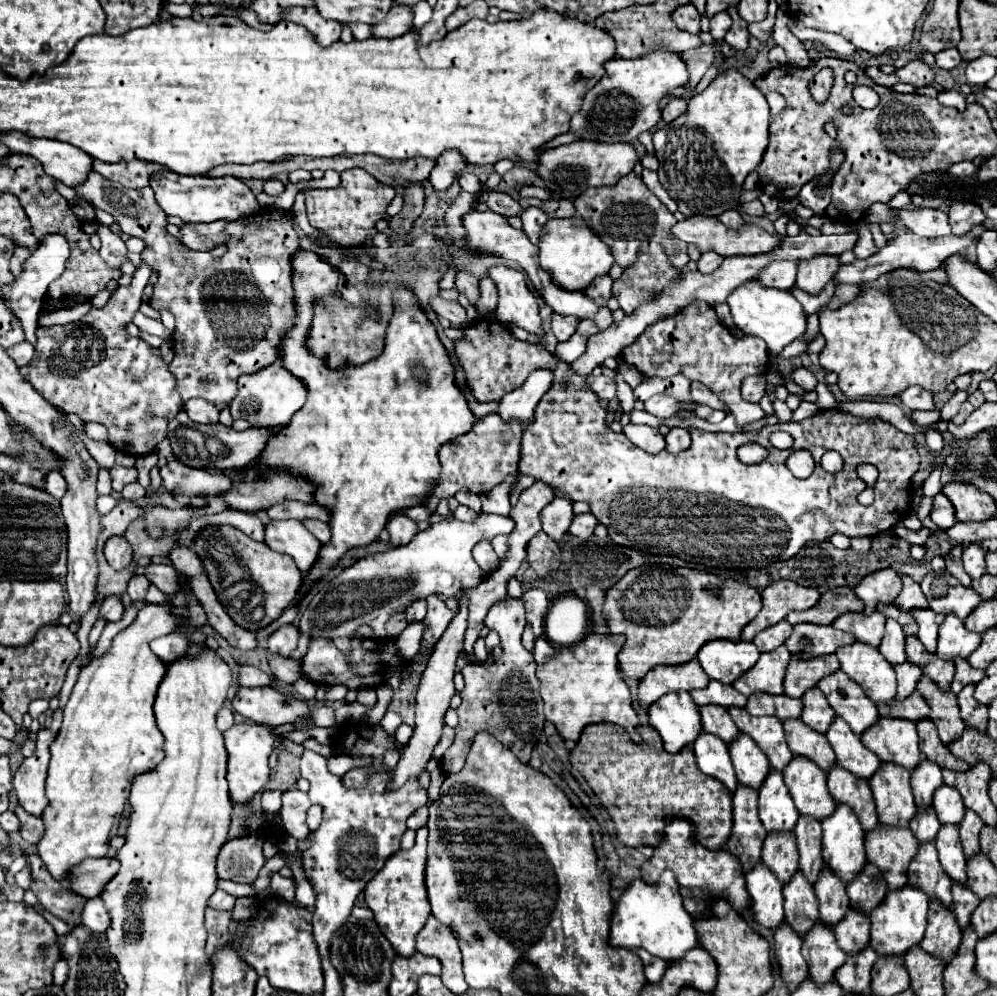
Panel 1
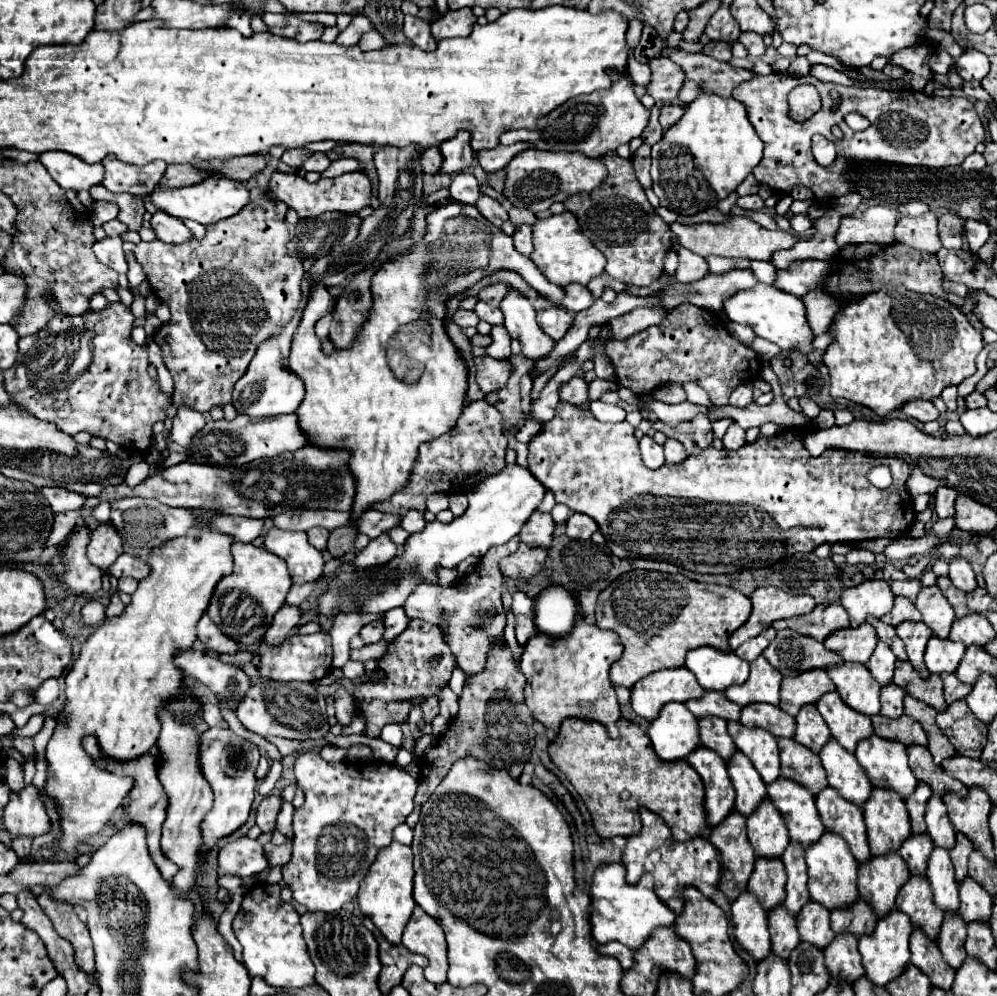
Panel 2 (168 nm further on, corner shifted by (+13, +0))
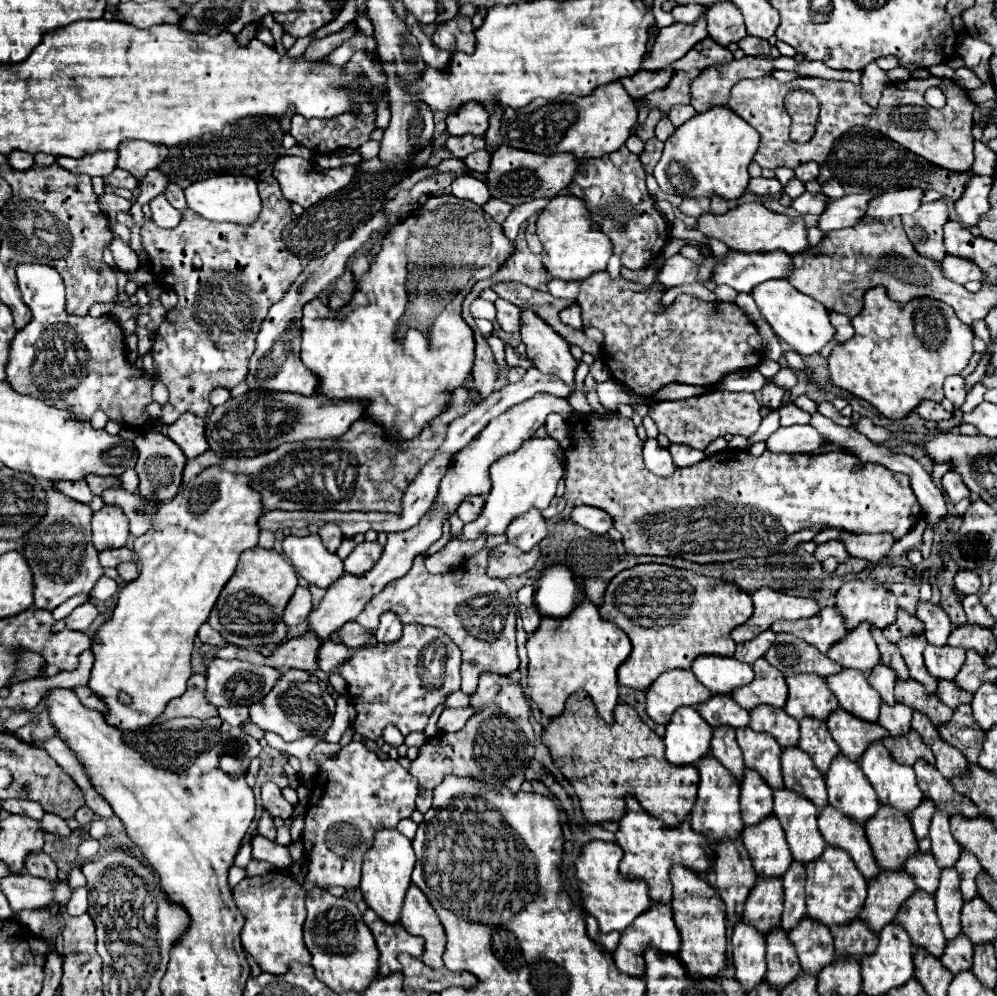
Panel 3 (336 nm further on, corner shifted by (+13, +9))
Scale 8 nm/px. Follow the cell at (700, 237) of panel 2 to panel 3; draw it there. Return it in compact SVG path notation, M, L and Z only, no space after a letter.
M760 202L740 204L732 210L728 210L726 214L722 214L722 216L702 214L700 220L698 220L698 230L706 236L722 240L732 250L740 250L740 246L746 246L744 252L782 250L782 252L798 254L798 252L806 252L806 248L808 248L808 230L806 230L802 214L792 218L792 216L786 216L786 214L772 212Z

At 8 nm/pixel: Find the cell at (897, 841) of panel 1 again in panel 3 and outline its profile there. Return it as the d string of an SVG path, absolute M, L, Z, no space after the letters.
M880 872L880 876L868 882L868 898L864 902L860 920L872 932L880 932L886 924L894 922L898 908L916 892L912 878L902 872Z

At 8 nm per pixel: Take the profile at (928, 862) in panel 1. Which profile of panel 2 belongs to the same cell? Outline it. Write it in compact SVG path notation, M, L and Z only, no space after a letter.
M910 875L906 885L898 891L896 909L904 911L912 925L924 929L928 937L938 937L944 913L938 905L934 905L934 897L930 897L930 883L926 881L926 875Z

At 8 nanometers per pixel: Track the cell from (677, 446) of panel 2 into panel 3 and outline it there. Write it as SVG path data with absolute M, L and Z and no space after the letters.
M670 444L668 450L670 450L676 466L680 466L680 468L690 468L690 466L694 466L706 458L704 452L694 450L690 446L684 446L684 444Z

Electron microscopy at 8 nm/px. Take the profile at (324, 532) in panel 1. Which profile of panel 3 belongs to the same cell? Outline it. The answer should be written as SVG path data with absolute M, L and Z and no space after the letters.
M324 524L324 526L318 530L318 534L320 534L324 546L326 546L332 554L340 548L340 542L344 540L344 536L342 536L342 532L340 532L340 528L338 528L336 524Z

